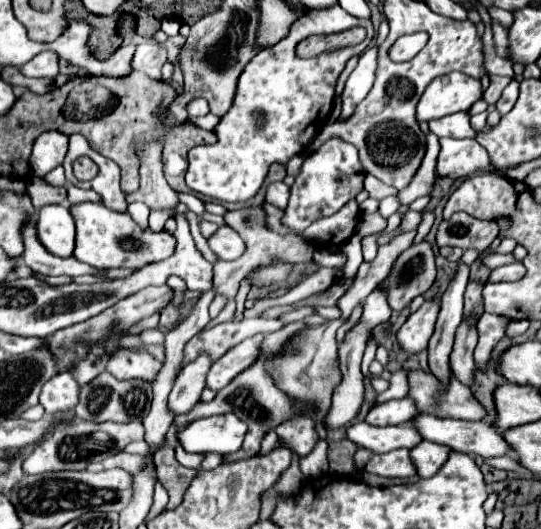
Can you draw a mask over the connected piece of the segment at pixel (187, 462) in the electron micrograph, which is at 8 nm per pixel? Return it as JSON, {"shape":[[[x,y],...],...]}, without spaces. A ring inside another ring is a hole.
{"shape":[[[177,446],[175,452],[177,452],[177,460],[183,466],[187,466],[187,468],[199,468],[201,462],[203,462],[203,458],[205,458],[205,454],[189,454],[189,452],[185,452],[183,446]]]}

